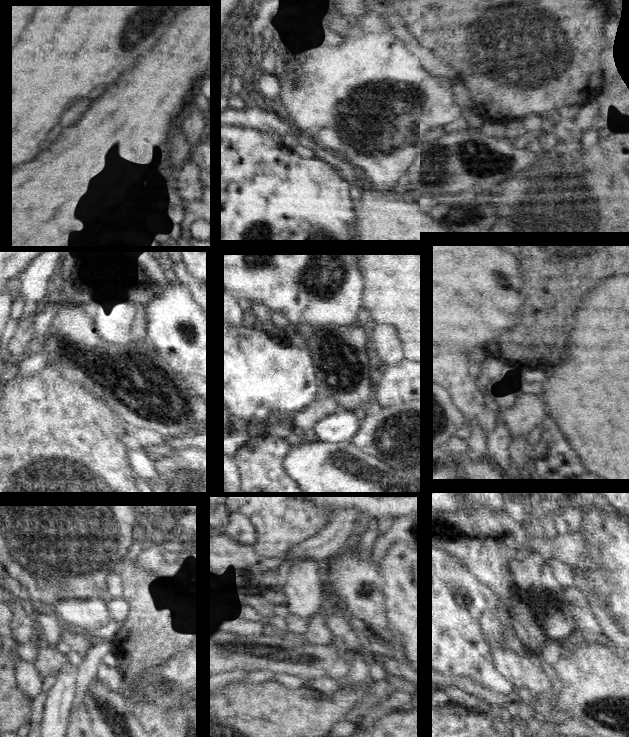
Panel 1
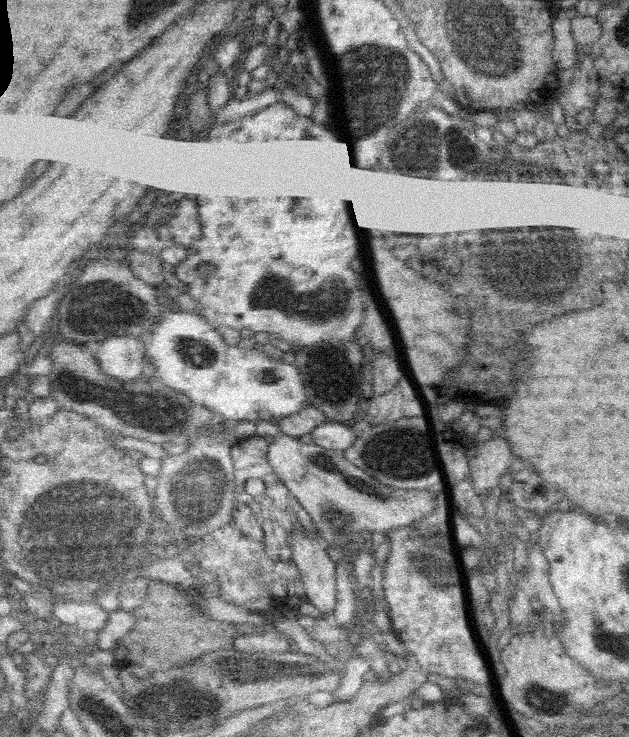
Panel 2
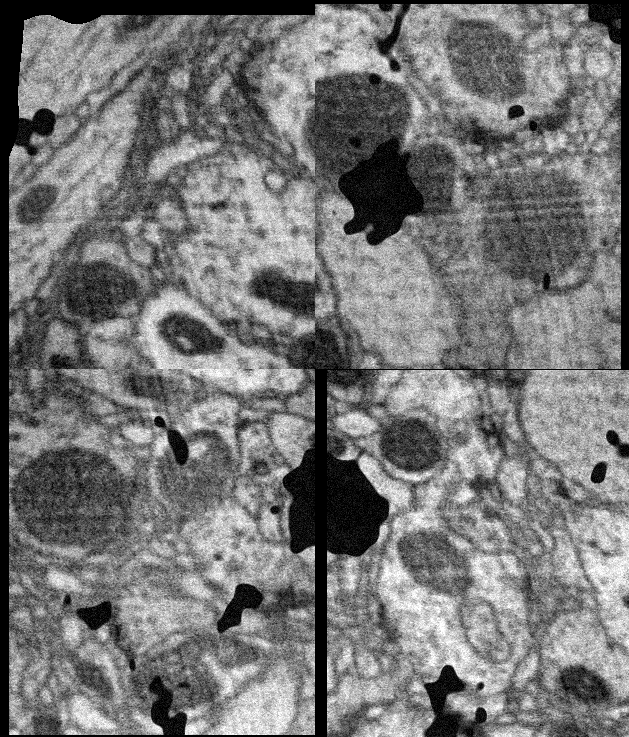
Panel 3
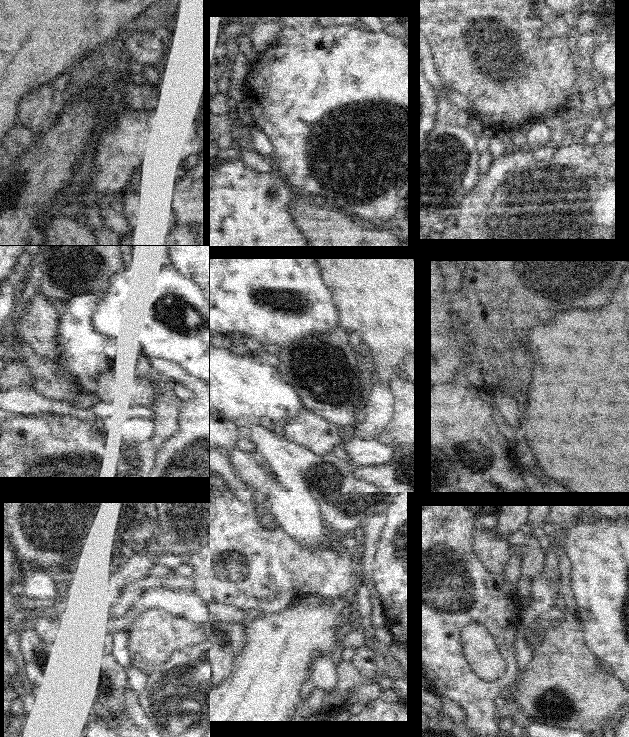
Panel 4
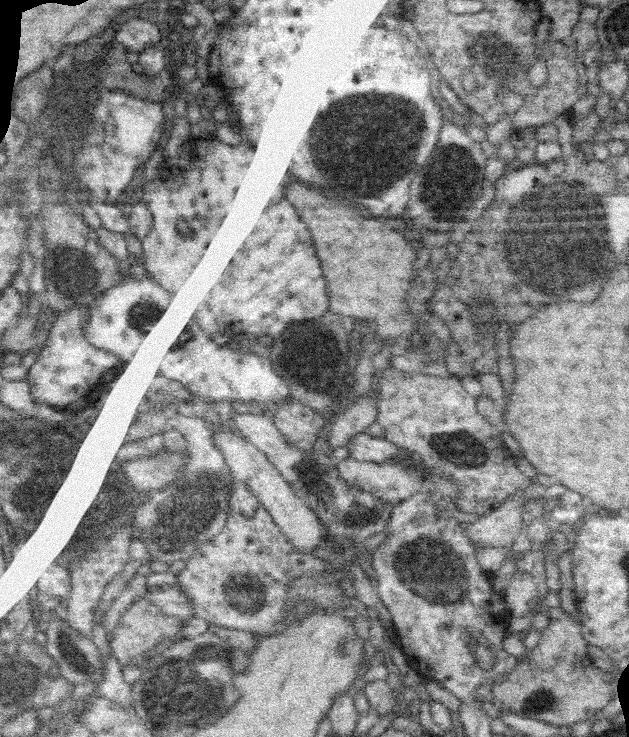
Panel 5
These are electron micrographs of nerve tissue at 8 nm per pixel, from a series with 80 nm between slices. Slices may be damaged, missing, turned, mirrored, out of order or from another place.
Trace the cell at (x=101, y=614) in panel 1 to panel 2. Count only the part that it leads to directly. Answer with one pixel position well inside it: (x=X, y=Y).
(x=89, y=617)

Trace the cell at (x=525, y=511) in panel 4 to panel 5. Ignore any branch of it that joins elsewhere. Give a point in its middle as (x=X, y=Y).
(x=501, y=530)

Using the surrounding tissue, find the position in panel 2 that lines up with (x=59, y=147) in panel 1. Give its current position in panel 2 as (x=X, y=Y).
(x=42, y=180)

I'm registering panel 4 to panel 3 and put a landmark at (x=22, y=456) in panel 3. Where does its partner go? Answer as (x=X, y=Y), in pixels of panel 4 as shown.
(x=24, y=451)

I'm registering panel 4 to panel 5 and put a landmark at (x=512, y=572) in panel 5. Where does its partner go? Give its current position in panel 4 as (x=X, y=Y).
(x=514, y=579)

